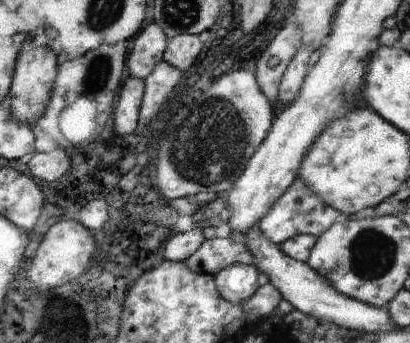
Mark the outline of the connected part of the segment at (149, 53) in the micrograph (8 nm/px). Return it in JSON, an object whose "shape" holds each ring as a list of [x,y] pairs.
{"shape":[[[149,22],[145,32],[135,38],[135,48],[129,58],[129,70],[135,78],[147,80],[169,48],[169,36],[157,22]]]}

